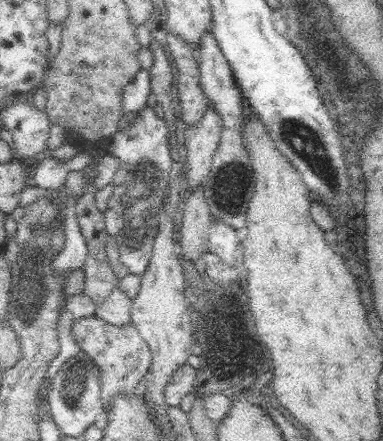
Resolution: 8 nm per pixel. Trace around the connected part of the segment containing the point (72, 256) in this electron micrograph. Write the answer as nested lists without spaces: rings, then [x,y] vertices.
[[[74,197],[70,203],[64,205],[64,247],[52,259],[52,273],[64,279],[66,271],[80,271],[86,261],[86,241],[82,239],[80,225],[76,221],[76,205]]]

